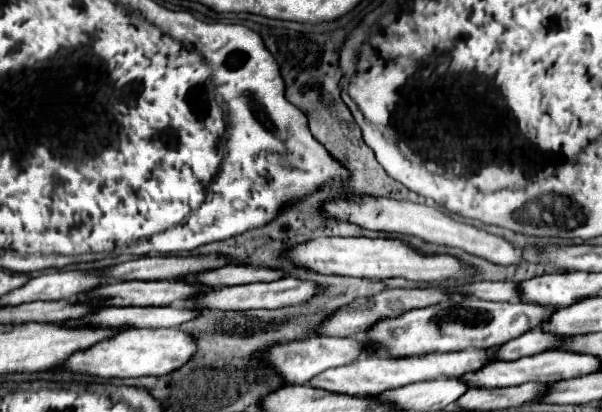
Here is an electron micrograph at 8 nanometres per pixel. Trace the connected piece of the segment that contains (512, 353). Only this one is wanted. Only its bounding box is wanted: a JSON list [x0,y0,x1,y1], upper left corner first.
[496,330,562,360]

